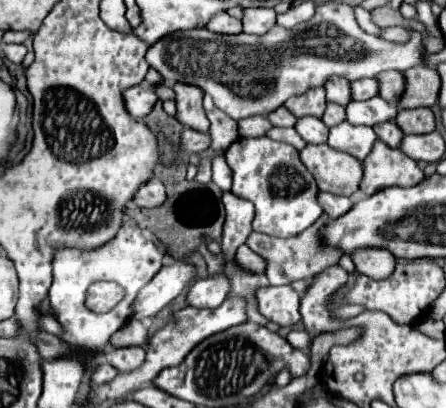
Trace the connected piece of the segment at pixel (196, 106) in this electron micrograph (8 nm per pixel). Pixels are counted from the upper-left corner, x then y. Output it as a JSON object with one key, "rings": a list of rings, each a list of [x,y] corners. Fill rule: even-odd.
{"rings":[[[174,84],[176,92],[176,108],[178,108],[178,120],[194,130],[208,130],[210,122],[202,108],[202,90],[192,84]]]}

